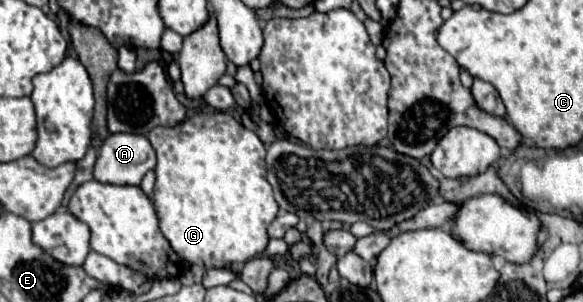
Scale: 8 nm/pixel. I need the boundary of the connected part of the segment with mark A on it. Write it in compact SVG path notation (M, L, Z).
M110 134L104 144L98 150L96 166L94 166L94 178L98 182L106 184L134 184L138 186L142 182L142 176L156 166L156 154L152 144L142 134Z

